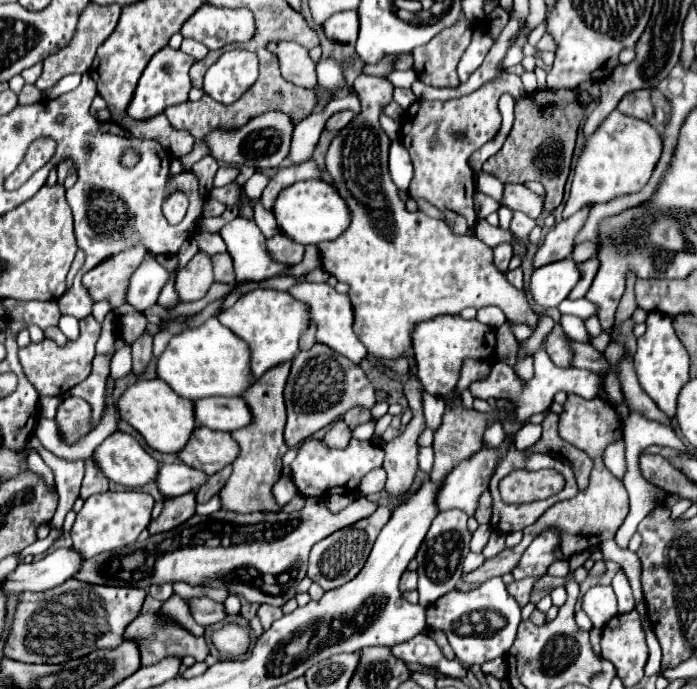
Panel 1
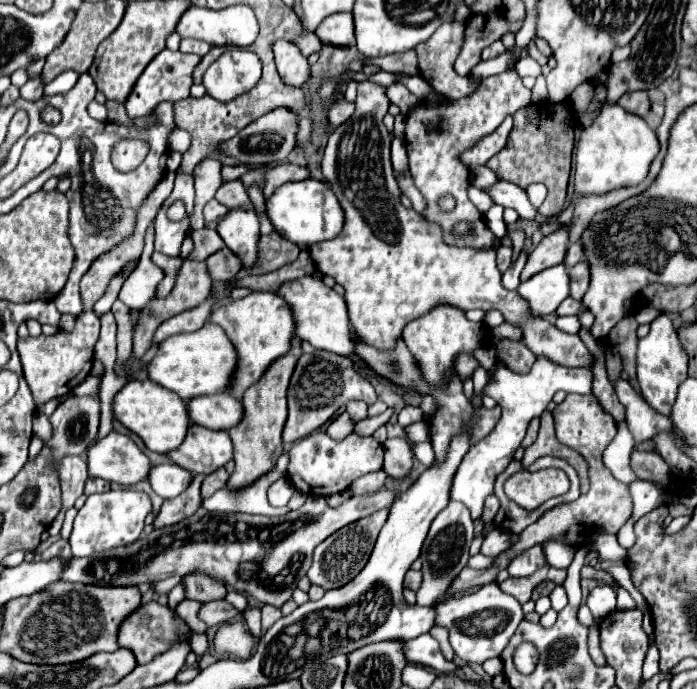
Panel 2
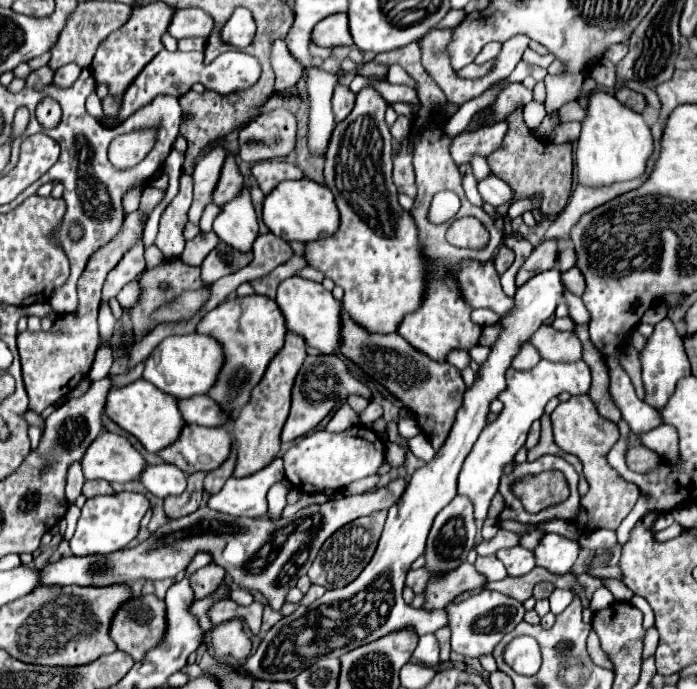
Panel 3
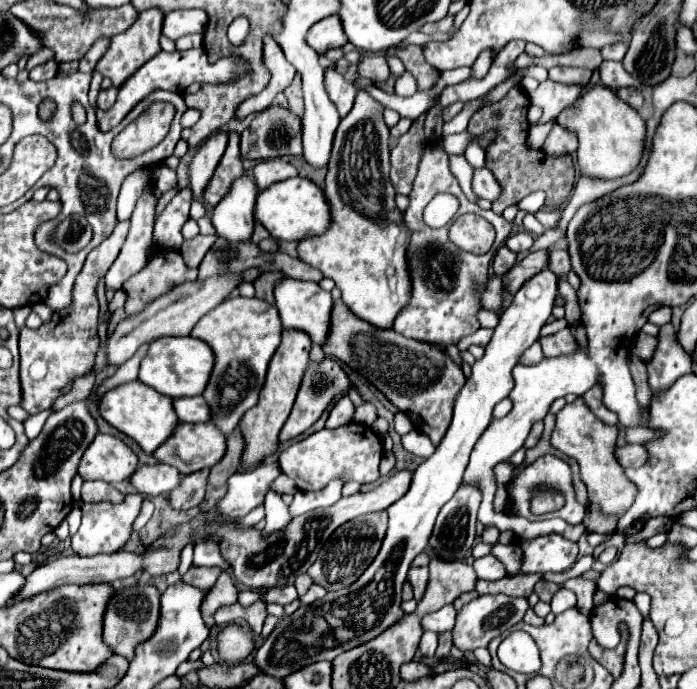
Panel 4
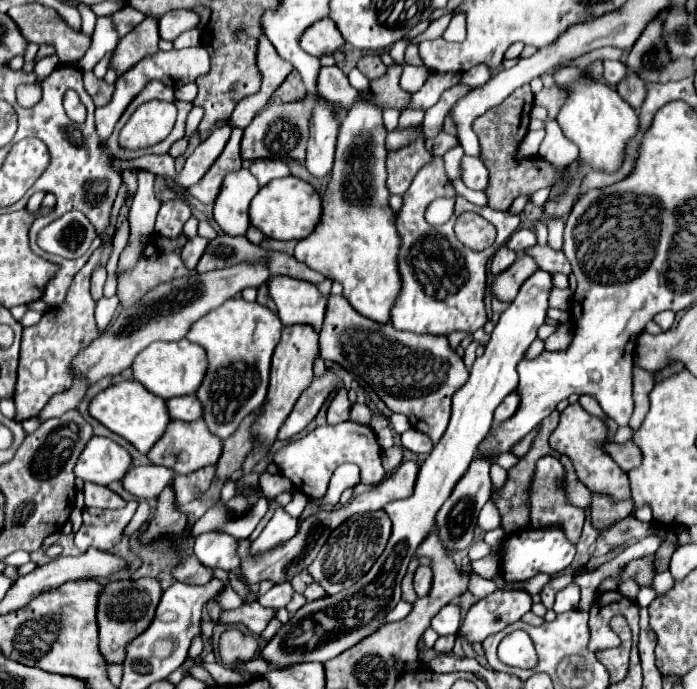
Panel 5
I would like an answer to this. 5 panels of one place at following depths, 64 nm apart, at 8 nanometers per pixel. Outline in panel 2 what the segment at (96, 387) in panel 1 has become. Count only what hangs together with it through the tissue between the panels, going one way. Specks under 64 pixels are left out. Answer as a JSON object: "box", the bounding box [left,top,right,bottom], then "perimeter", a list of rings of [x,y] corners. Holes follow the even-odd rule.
{"box":[72,374,102,396],"perimeter":[[[90,374],[80,386],[76,386],[72,392],[76,396],[98,396],[100,392],[100,382],[102,382],[102,376],[94,376]]]}

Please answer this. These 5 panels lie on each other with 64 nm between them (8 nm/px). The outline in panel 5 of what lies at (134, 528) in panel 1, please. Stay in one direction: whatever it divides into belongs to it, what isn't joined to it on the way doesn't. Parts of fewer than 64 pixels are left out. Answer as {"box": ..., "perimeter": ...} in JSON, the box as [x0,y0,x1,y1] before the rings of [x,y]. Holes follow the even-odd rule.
{"box":[74,500,138,552],"perimeter":[[[130,500],[124,508],[118,510],[84,508],[82,510],[84,522],[80,530],[74,534],[74,546],[80,552],[86,552],[88,548],[96,548],[96,550],[114,548],[122,540],[124,528],[132,520],[136,508],[138,508],[136,500]]]}

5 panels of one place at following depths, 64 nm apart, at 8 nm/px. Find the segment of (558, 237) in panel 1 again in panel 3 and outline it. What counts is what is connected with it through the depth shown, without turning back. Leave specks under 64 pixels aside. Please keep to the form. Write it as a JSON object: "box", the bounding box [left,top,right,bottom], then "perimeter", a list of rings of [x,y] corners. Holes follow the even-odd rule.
{"box":[516,238,558,286],"perimeter":[[[554,238],[552,240],[544,240],[540,246],[536,246],[532,250],[532,254],[526,258],[522,268],[518,270],[516,286],[524,284],[526,280],[536,276],[538,272],[550,270],[556,262],[558,262],[558,240],[554,240]]]}

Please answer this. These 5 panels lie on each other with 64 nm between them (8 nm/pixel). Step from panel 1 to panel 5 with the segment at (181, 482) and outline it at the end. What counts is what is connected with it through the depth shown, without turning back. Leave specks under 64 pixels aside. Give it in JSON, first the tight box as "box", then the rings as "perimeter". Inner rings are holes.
{"box":[122,466,174,500],"perimeter":[[[134,466],[132,472],[128,472],[124,476],[122,486],[134,496],[134,498],[142,498],[142,500],[152,500],[158,498],[160,492],[172,484],[174,480],[174,470],[172,468],[164,468],[164,466]]]}

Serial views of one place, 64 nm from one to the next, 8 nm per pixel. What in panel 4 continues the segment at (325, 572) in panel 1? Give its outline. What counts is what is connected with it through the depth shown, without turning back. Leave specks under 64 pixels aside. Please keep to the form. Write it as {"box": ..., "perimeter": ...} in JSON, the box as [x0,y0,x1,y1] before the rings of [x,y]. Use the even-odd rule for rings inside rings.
{"box":[308,512,388,590],"perimeter":[[[372,512],[372,514],[364,514],[358,516],[356,520],[346,522],[344,526],[340,526],[324,544],[324,548],[320,550],[320,556],[316,558],[316,562],[308,568],[308,576],[322,588],[326,590],[340,590],[340,586],[350,586],[354,584],[360,574],[370,566],[370,562],[374,560],[374,556],[380,550],[384,532],[386,532],[386,524],[388,524],[388,516],[386,512]],[[340,538],[352,540],[354,544],[348,546],[340,546]]]}

